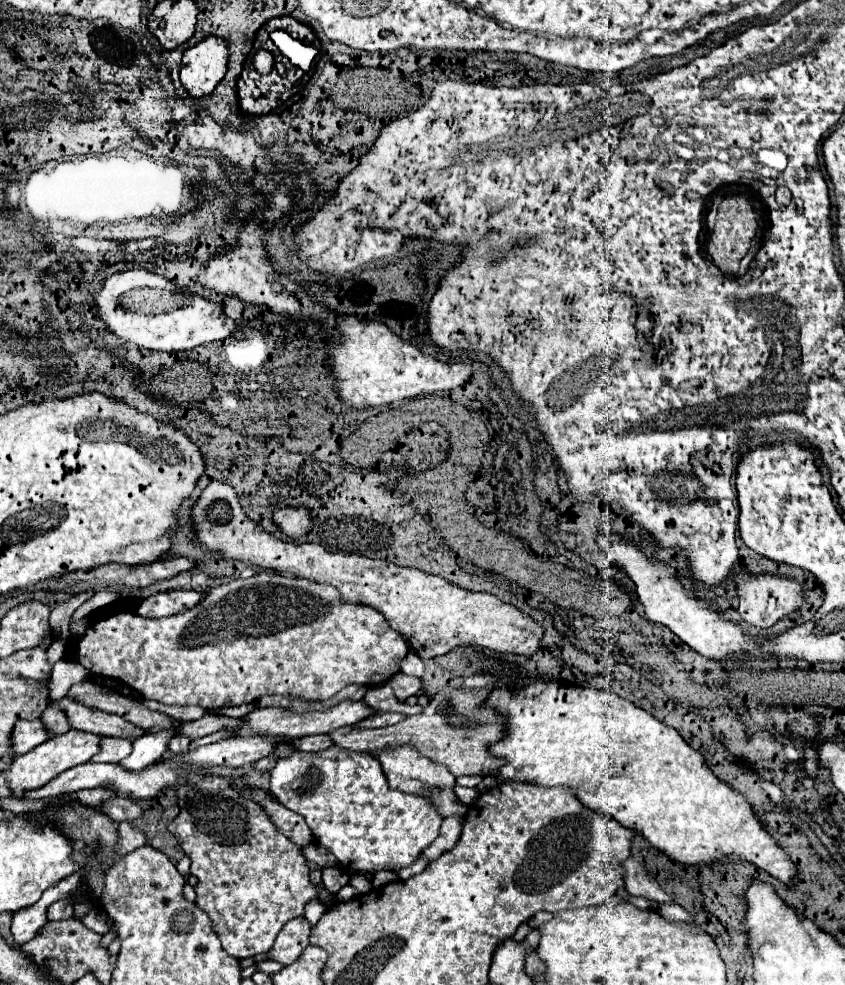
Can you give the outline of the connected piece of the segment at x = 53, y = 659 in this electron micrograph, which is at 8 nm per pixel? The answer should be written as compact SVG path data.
M54 640L52 646L46 650L48 652L48 664L54 666L64 656L64 648L66 648L66 642L64 640Z

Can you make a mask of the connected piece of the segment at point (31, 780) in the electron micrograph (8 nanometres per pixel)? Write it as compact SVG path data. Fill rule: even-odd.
M70 730L70 732L66 732L66 734L58 736L58 738L46 740L44 744L36 746L32 752L28 752L24 756L18 756L10 764L10 768L6 772L6 780L8 780L8 786L10 786L12 798L22 800L26 796L26 792L42 788L44 784L48 784L52 778L56 778L64 770L88 762L98 752L98 742L100 742L100 736L96 736L96 734L86 734L86 732Z

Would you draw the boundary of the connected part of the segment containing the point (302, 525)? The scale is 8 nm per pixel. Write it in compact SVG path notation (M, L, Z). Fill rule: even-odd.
M282 508L274 514L274 520L282 528L282 532L286 532L286 536L292 540L304 536L312 528L310 516L304 508Z

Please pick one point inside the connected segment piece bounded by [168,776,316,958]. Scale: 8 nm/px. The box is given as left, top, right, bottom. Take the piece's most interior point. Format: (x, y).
(252, 881)

